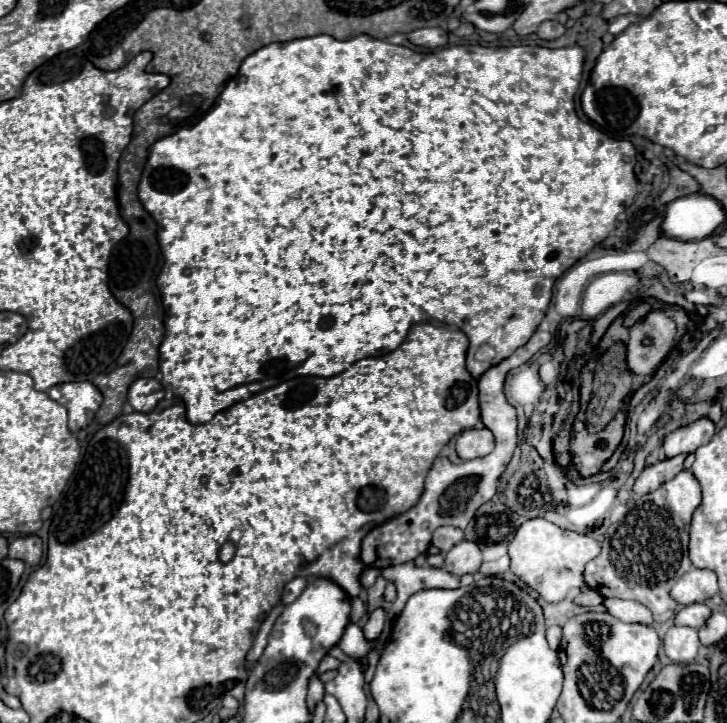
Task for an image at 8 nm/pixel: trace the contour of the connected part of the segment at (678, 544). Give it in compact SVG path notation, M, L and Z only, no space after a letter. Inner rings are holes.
M681 471L675 479L663 483L657 491L637 497L635 509L621 521L609 527L603 539L603 551L587 563L585 567L585 583L595 589L603 597L617 597L617 599L635 599L653 611L657 623L663 623L675 615L677 603L671 599L669 591L675 585L677 575L683 575L693 569L687 553L689 543L689 525L695 509L701 505L701 487L697 479L689 471Z

